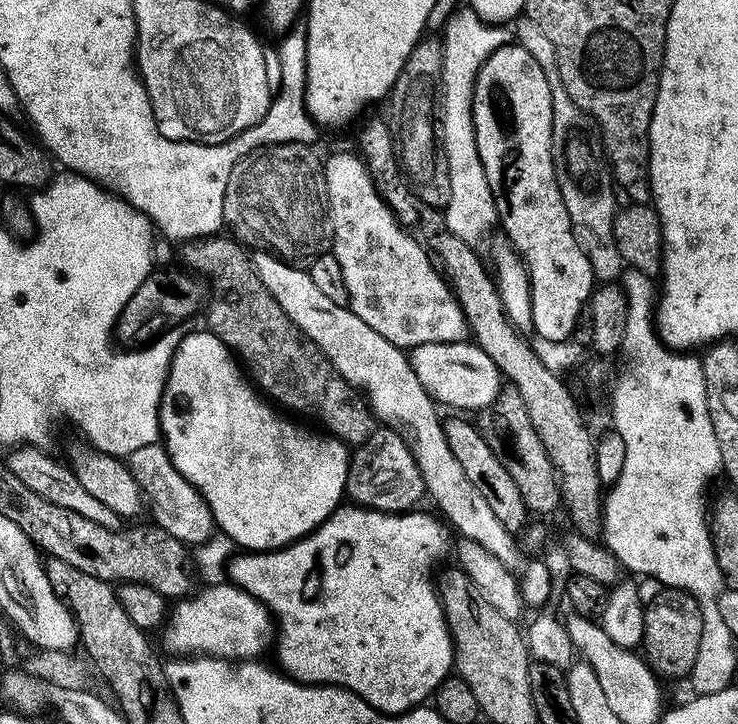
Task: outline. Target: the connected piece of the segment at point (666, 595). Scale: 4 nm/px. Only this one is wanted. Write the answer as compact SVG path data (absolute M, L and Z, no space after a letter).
M665 587L664 593L644 609L644 643L642 656L657 677L669 676L676 680L679 676L688 678L698 653L701 641L702 616L697 602L689 592L681 588Z

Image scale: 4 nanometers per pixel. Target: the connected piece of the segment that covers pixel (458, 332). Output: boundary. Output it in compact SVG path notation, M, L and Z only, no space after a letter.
M355 151L352 152L336 152L329 160L323 161L328 211L332 218L330 255L338 258L338 266L342 266L342 278L348 291L347 307L358 314L358 318L362 318L370 330L378 330L382 338L405 350L417 348L426 342L453 344L459 340L468 340L468 321L464 319L460 303L456 301L441 269L434 263L423 243L397 220L391 206L381 198L367 164Z

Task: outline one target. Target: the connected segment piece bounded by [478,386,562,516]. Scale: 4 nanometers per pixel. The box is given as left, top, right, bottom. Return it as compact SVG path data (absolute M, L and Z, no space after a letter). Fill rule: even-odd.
M514 386L500 389L500 397L490 407L483 409L478 416L478 427L485 436L495 437L495 432L509 432L512 435L512 448L516 451L516 461L508 464L514 482L518 482L518 490L522 494L524 504L529 513L548 516L562 504L560 494L560 477L550 462L550 454L542 444L542 438L536 433L536 427L530 422L530 414L526 410L526 402L522 402L522 394Z

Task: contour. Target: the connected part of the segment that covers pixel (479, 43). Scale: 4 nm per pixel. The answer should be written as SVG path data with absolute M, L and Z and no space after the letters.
M467 6L457 8L442 29L442 107L438 115L444 138L444 153L450 166L450 202L442 211L450 231L474 249L481 247L480 243L487 238L492 224L494 228L498 220L496 199L490 190L490 182L486 182L482 158L478 158L478 142L474 134L472 113L474 82L482 62L486 62L486 58L490 58L494 50L509 43L509 40L510 32L505 25L487 24L475 10Z

